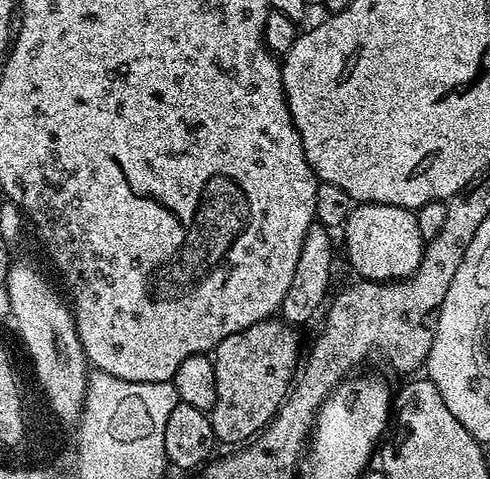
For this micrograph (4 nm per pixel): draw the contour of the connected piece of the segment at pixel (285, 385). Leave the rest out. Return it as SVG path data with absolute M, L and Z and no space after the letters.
M273 317L271 319L258 321L254 325L242 329L238 333L230 333L230 337L226 337L218 346L216 346L212 364L214 365L214 377L218 377L218 401L214 401L214 409L210 412L210 418L214 433L221 444L236 443L232 445L243 445L249 441L255 440L256 436L259 435L260 432L268 426L269 421L274 418L276 410L284 403L284 399L292 389L292 384L298 374L298 364L302 359L302 349L300 353L300 335L296 331L299 330L297 330L293 324L285 323L284 320L279 317Z

